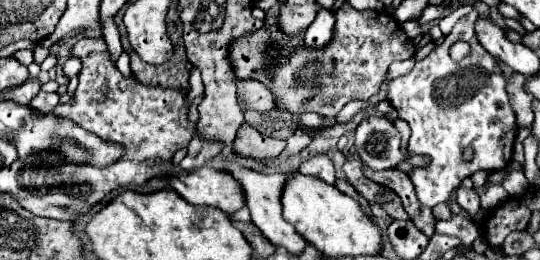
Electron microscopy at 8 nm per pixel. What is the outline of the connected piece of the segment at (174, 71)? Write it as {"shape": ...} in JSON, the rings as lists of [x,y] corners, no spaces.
{"shape":[[[176,20],[176,54],[164,62],[164,66],[150,66],[148,62],[140,60],[140,56],[136,56],[136,52],[130,50],[132,56],[132,74],[144,82],[144,84],[154,84],[154,86],[162,86],[162,88],[188,88],[188,76],[190,76],[190,68],[188,68],[188,60],[186,60],[186,50],[184,50],[184,42],[182,42],[182,28],[180,28],[180,20]]]}

